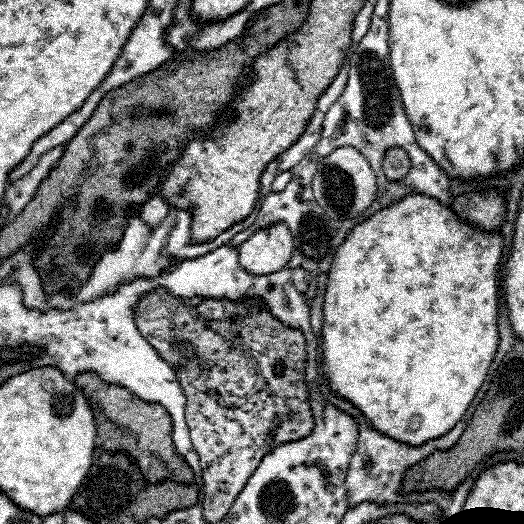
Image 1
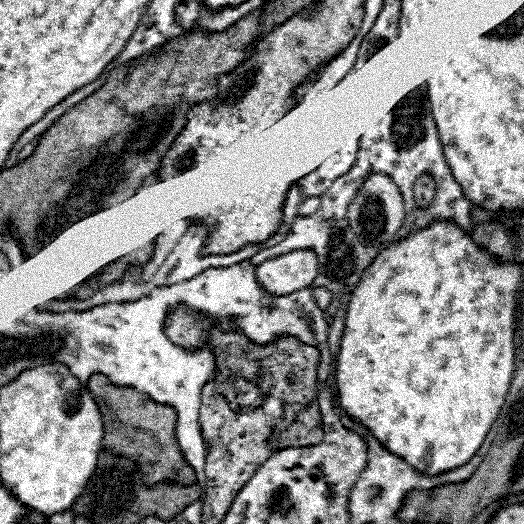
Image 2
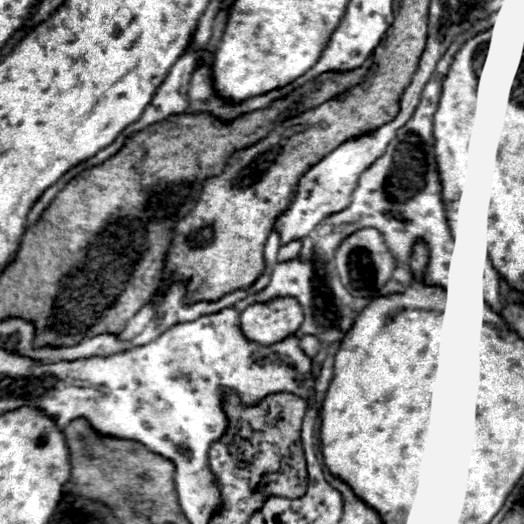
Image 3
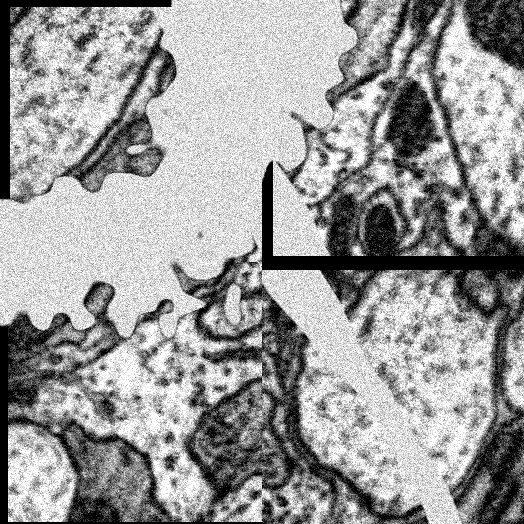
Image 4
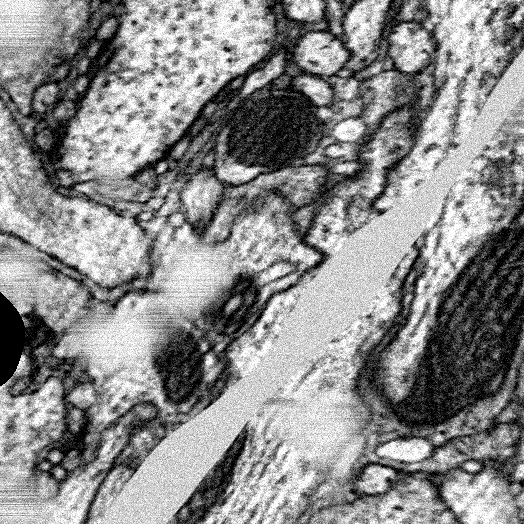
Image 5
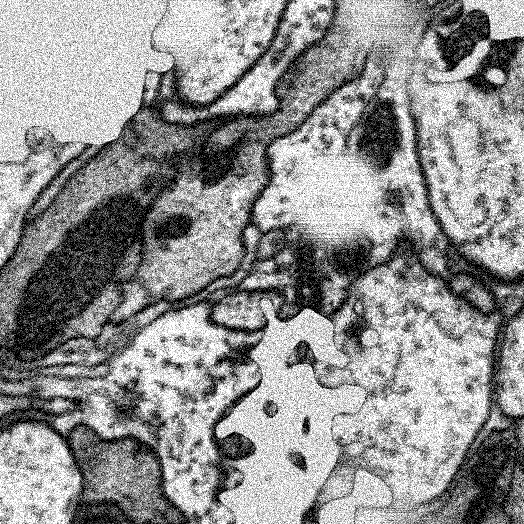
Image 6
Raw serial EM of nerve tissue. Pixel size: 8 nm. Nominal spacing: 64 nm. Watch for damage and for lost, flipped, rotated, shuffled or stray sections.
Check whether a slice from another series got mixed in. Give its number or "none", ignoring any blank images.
5

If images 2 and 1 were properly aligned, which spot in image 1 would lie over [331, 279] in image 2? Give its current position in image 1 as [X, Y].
[305, 261]

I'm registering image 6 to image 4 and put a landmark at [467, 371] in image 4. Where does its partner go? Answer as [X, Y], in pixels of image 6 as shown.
[464, 365]

